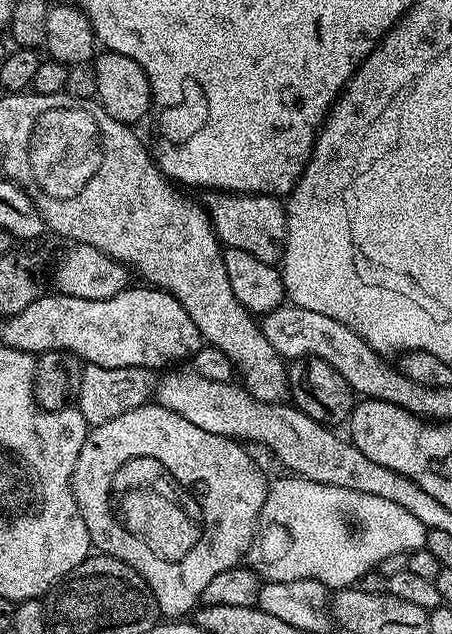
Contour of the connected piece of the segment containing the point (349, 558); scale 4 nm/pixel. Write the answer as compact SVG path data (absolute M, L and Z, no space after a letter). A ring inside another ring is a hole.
M299 477L272 479L268 484L266 501L262 505L260 521L256 535L246 556L247 566L256 572L261 580L298 581L299 579L317 579L329 589L343 589L359 584L360 578L367 571L379 568L383 559L392 559L395 555L403 556L421 550L428 542L428 528L409 513L402 505L386 501L386 497L374 497L370 493L354 493L354 489L342 489L334 485L322 485L318 481ZM349 515L356 522L356 527L348 528Z

